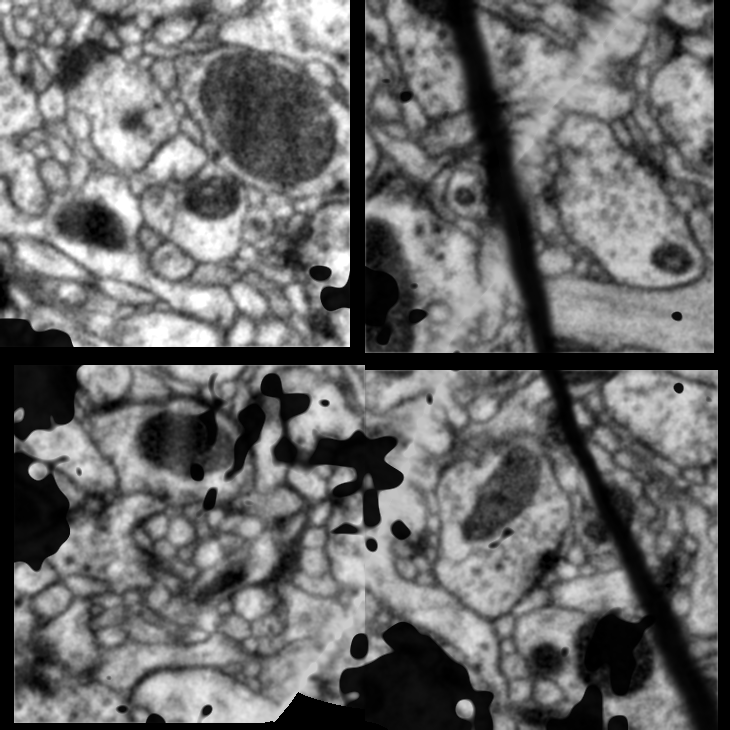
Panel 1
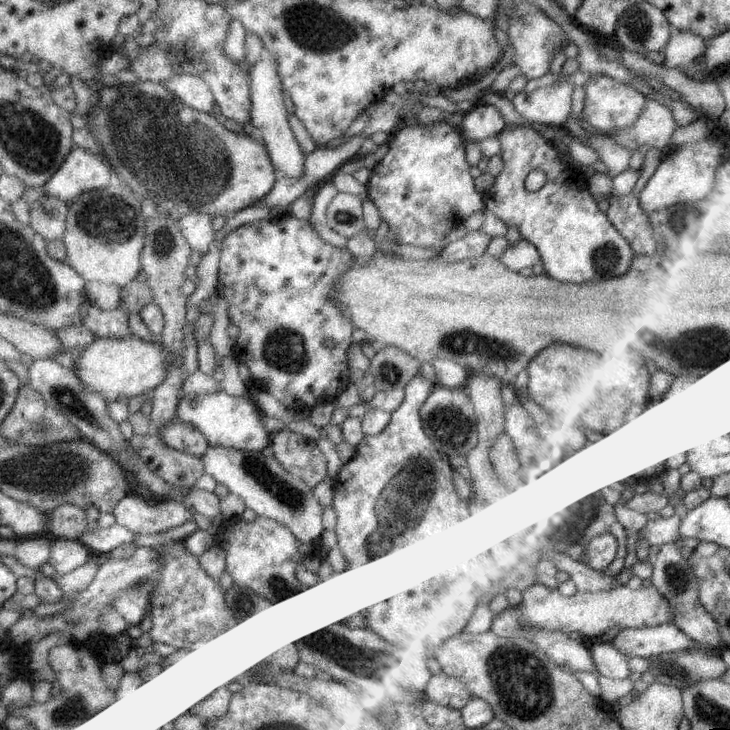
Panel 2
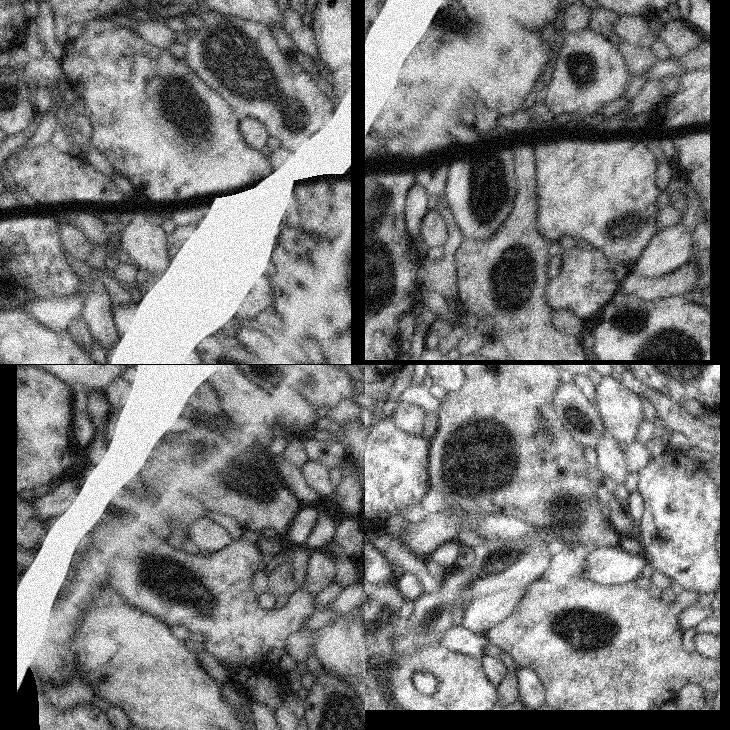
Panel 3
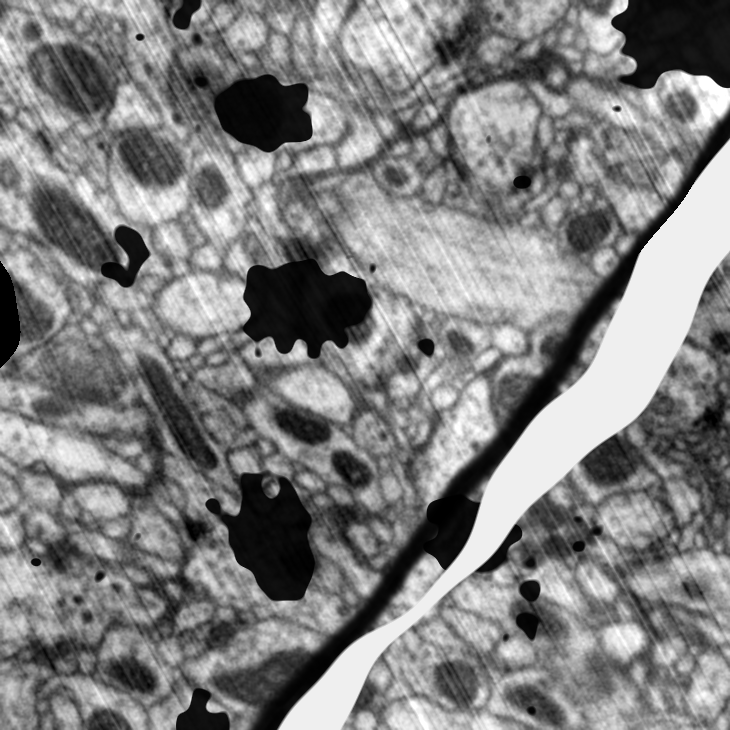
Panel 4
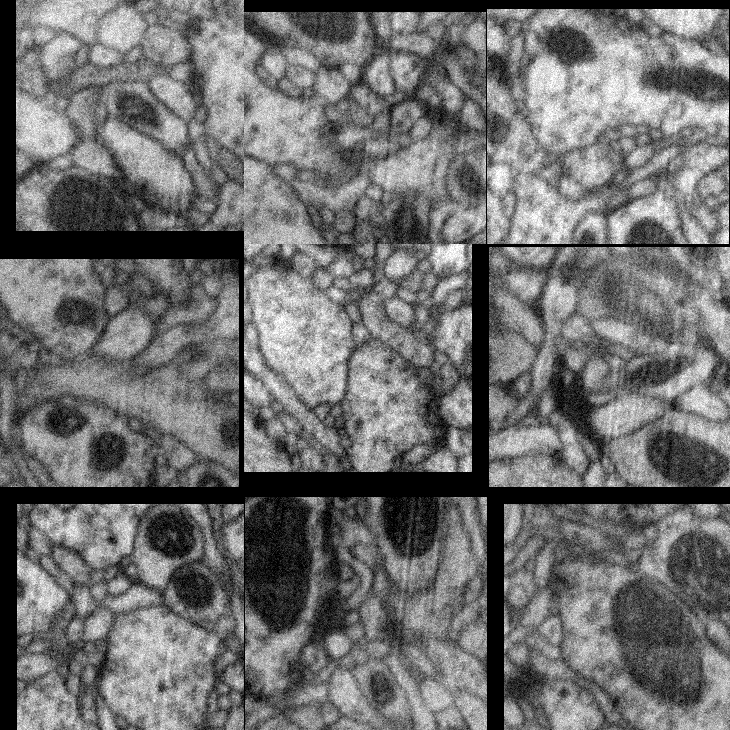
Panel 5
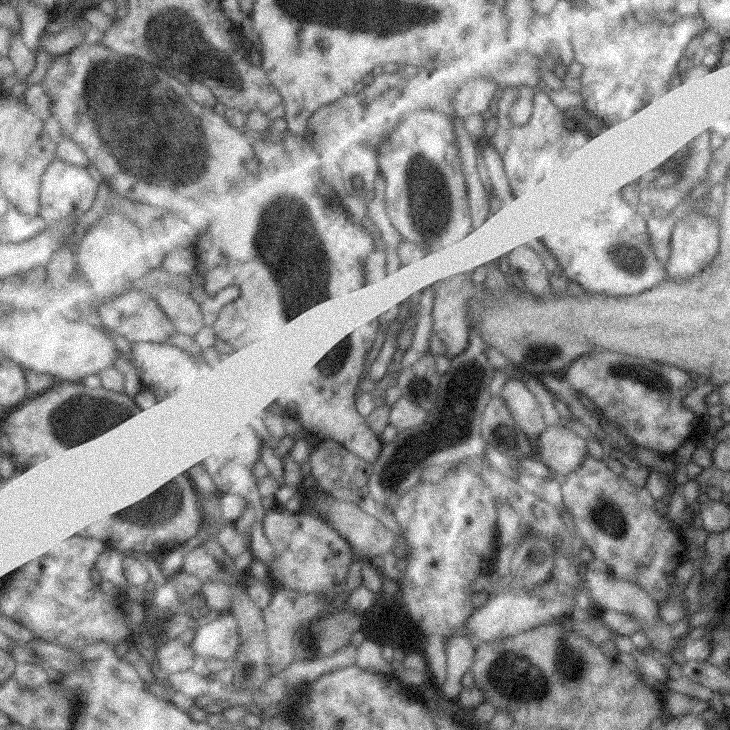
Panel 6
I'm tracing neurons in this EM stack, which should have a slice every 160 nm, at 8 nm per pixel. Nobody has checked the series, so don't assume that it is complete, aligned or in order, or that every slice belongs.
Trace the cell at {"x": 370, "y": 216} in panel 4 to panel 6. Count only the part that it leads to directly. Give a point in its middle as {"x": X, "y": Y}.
{"x": 703, "y": 325}

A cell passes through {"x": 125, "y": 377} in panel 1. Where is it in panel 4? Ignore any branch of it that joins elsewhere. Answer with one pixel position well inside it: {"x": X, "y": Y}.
{"x": 26, "y": 311}

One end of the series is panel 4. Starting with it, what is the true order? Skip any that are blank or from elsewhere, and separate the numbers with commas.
4, 2, 1, 6, 5, 3

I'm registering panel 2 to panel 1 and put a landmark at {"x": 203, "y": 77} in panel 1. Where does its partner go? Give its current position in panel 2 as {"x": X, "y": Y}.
{"x": 100, "y": 99}

